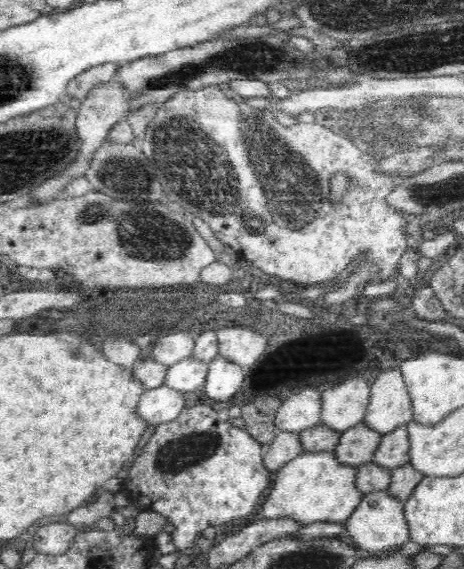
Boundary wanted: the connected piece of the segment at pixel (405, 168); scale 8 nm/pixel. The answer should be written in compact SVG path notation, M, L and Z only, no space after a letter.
M432 147L404 151L404 153L393 155L392 158L378 160L377 168L391 177L407 178L432 165L432 155L435 152L436 149Z

